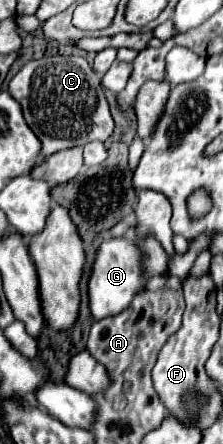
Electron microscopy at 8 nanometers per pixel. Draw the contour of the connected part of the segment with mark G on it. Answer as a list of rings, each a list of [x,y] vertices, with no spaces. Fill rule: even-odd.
[[[109,238],[103,240],[97,248],[95,262],[91,268],[87,294],[89,294],[89,310],[93,320],[101,320],[107,316],[119,314],[119,310],[125,310],[131,302],[131,298],[143,290],[145,280],[139,272],[139,250],[129,238]]]

